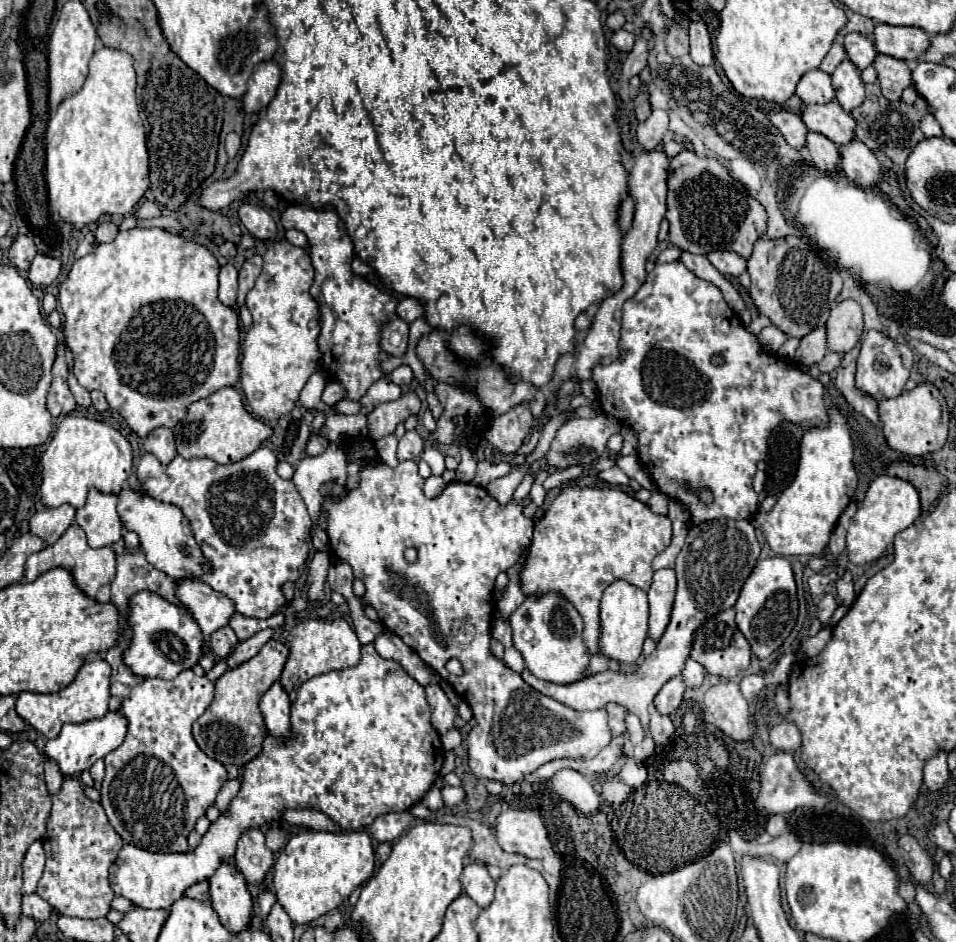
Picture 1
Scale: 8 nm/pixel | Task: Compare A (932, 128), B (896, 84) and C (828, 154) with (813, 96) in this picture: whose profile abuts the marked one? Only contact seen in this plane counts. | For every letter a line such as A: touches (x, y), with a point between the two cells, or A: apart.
A: apart
B: apart
C: apart

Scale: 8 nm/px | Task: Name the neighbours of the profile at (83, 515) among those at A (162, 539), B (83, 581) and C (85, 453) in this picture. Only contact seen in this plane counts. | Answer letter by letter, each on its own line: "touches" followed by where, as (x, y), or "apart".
A: touches (118, 513)
B: touches (86, 539)
C: touches (98, 492)

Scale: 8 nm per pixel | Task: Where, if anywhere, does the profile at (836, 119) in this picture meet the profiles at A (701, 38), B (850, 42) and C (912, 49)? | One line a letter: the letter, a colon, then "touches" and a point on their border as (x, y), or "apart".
A: apart
B: apart
C: apart

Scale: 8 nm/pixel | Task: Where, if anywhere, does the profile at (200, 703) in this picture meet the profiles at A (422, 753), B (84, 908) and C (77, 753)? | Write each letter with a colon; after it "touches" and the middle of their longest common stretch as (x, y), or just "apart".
A: touches (156, 852)
B: touches (109, 822)
C: touches (124, 735)

